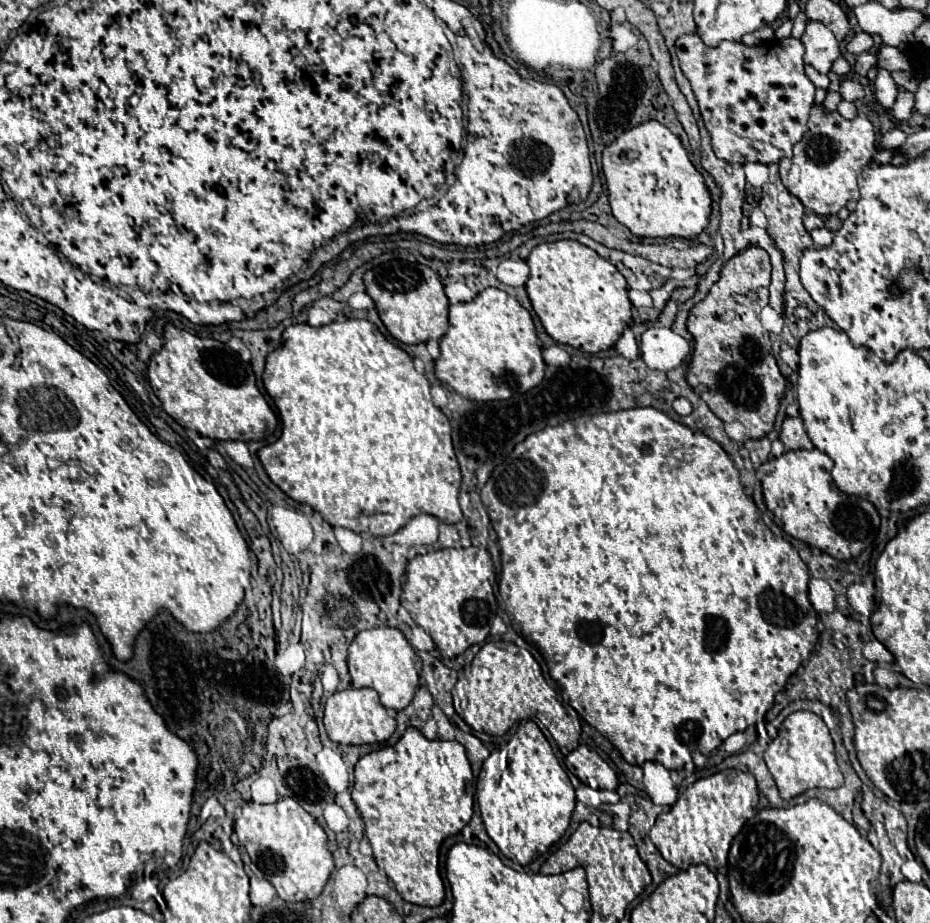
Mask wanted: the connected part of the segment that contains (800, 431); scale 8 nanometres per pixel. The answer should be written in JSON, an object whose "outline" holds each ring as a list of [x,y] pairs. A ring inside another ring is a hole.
{"outline":[[[785,418],[779,440],[783,442],[787,452],[789,450],[813,450],[813,444],[805,432],[801,418]]]}

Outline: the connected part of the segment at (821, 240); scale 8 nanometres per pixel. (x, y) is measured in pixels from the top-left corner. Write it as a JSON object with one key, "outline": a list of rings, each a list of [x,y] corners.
{"outline":[[[817,228],[811,232],[811,238],[815,240],[817,246],[829,246],[833,242],[833,232],[827,228]]]}

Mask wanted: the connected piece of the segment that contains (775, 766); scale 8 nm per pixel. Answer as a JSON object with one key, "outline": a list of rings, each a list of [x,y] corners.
{"outline":[[[807,710],[793,712],[785,718],[779,728],[779,736],[765,750],[765,762],[775,778],[781,798],[787,802],[811,788],[839,788],[843,784],[843,774],[835,762],[835,748],[829,728],[821,716]]]}

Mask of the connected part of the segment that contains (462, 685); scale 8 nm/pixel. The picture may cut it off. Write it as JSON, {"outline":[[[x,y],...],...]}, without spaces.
{"outline":[[[485,642],[473,662],[463,669],[463,676],[459,677],[455,690],[454,709],[473,731],[501,736],[515,722],[531,718],[539,720],[551,732],[565,756],[579,746],[581,728],[571,722],[563,704],[557,700],[557,692],[542,674],[541,662],[531,656],[529,650],[523,650],[513,642]]]}

